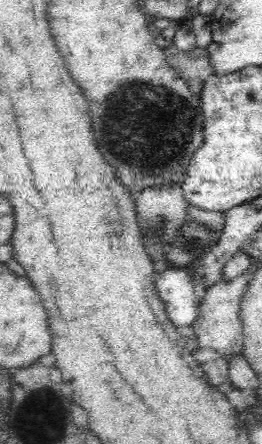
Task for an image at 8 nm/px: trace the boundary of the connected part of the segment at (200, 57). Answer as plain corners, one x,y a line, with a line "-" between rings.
173,44
166,46
163,51
167,63
187,82
189,89
198,97
204,81
215,74
207,49
197,47
192,52
182,52

